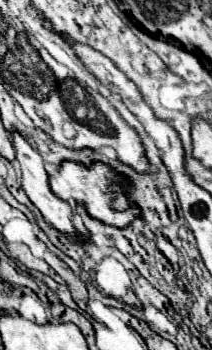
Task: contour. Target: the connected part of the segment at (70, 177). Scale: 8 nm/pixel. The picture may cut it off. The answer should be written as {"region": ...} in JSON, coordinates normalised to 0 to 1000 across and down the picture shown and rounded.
{"region":[[[307,463],[288,480],[278,480],[278,503],[241,503],[241,543],[297,566],[297,571],[344,571],[344,577],[382,577],[410,589],[420,611],[476,634],[505,634],[524,646],[599,646],[627,623],[646,623],[665,611],[665,600],[646,589],[599,589],[599,600],[542,600],[533,594],[533,577],[542,566],[571,560],[561,549],[561,526],[571,520],[599,520],[590,503],[561,503],[542,497],[514,474],[476,469],[476,463],[448,463],[439,474],[401,480],[382,469],[354,469],[354,463]]]}

